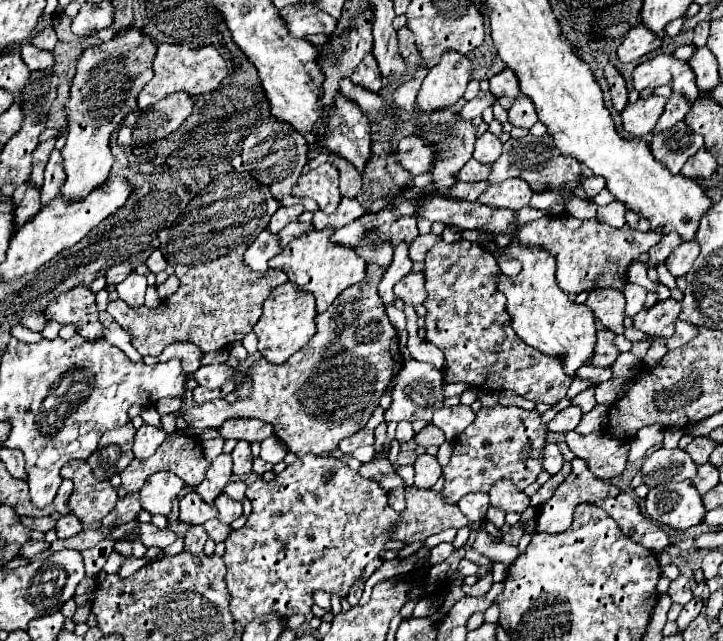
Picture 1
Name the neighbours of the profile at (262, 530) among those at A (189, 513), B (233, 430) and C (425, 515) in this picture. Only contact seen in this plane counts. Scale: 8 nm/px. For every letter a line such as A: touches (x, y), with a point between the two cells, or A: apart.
A: apart
B: apart
C: touches (392, 526)

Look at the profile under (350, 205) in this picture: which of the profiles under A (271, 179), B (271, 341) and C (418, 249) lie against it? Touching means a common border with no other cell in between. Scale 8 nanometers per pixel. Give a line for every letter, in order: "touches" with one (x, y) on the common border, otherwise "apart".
A: apart
B: apart
C: apart

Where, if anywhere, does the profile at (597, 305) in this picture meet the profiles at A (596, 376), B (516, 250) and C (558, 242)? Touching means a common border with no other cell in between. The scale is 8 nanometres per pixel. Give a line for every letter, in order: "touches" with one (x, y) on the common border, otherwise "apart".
A: apart
B: touches (590, 309)
C: touches (607, 288)

